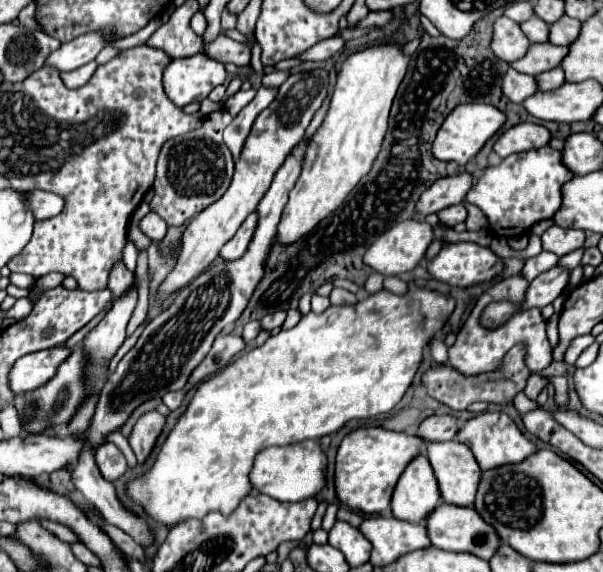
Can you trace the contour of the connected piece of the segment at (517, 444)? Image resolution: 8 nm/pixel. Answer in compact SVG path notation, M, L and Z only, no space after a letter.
M481 412L475 418L467 420L459 432L457 440L461 444L467 444L467 448L475 454L475 460L481 470L487 468L497 468L503 464L513 464L525 460L529 454L535 452L535 446L519 432L515 422L505 414L505 412Z

